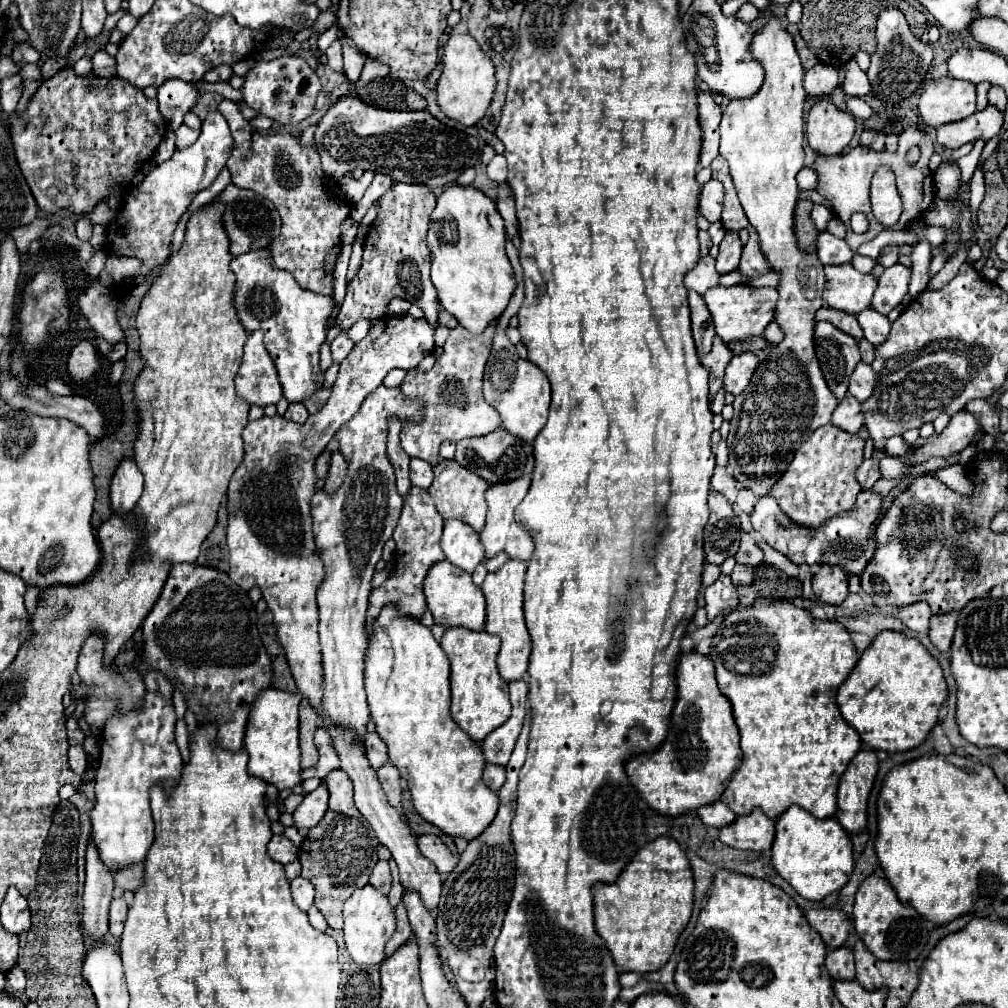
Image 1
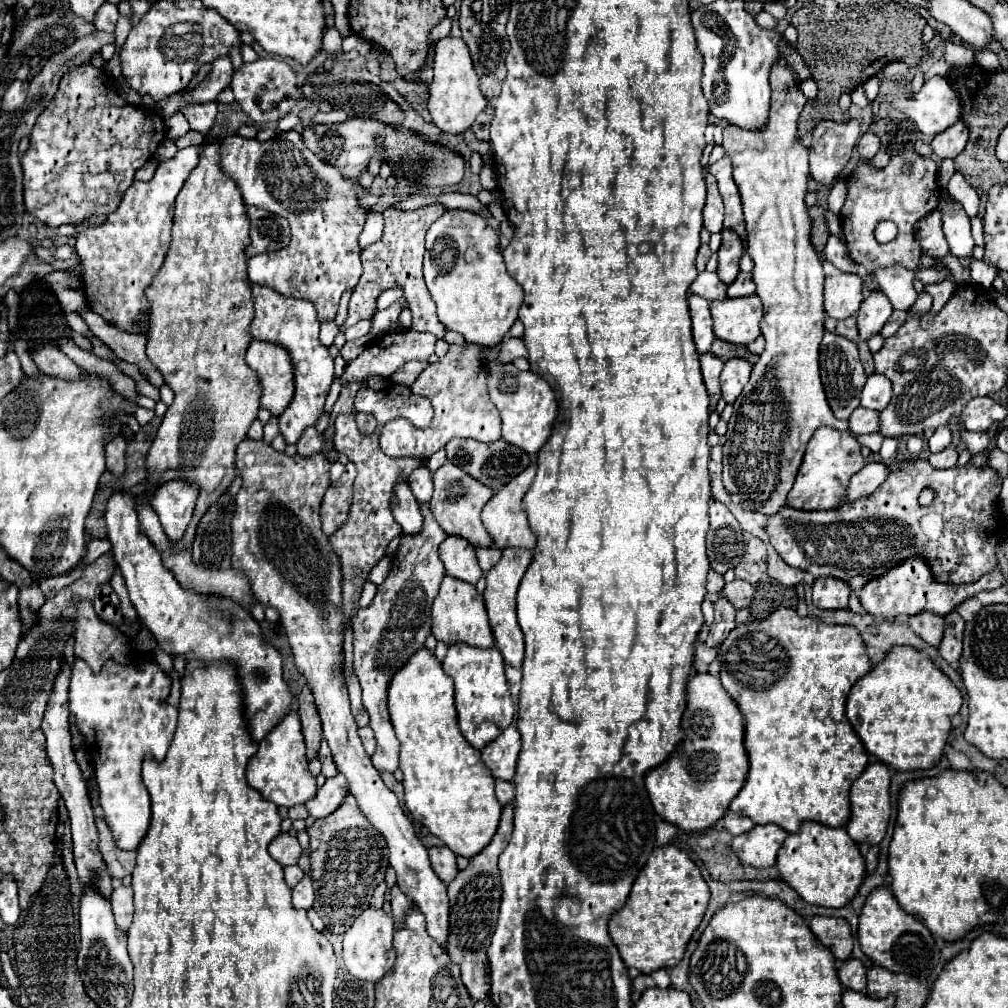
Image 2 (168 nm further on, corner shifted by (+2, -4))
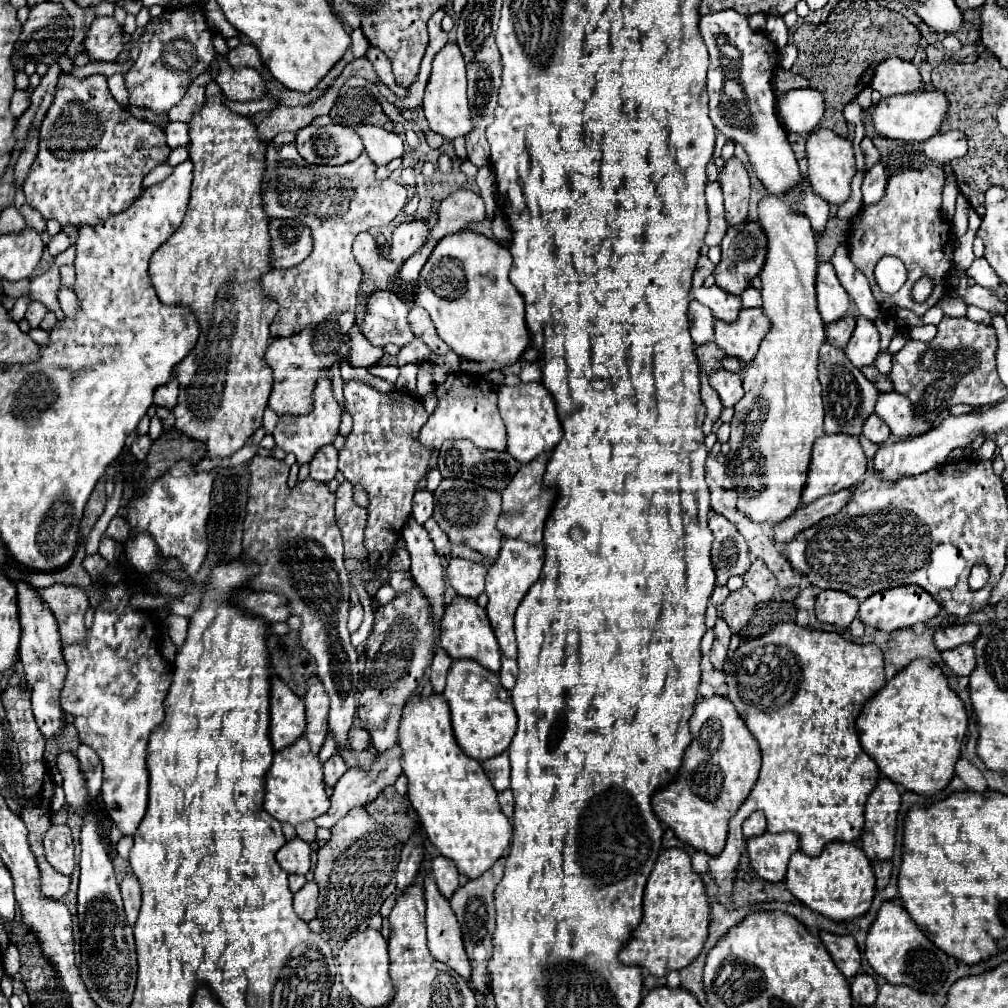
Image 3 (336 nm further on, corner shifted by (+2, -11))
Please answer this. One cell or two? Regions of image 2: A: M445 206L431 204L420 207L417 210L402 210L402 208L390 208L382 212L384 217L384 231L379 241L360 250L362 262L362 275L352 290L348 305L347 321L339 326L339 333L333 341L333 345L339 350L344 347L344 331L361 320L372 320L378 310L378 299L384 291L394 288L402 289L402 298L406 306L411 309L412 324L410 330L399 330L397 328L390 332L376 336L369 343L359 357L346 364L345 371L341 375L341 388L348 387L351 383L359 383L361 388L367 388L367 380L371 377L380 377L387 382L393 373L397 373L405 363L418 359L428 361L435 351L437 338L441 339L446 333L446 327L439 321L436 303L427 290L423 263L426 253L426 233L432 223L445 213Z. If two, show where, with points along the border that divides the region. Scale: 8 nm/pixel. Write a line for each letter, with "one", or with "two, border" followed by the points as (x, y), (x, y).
A: two, border (410, 330), (428, 332), (436, 338)

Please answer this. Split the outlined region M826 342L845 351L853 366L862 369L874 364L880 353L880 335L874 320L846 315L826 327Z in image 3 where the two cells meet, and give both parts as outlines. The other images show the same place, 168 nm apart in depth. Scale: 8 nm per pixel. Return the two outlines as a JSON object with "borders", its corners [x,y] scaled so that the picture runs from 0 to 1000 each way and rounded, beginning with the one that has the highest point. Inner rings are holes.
{"borders":[[[[839,313],[819,324],[819,339],[837,346],[842,340],[849,323],[849,315]]],[[[852,313],[842,340],[837,345],[838,354],[846,363],[855,366],[867,361],[870,350],[873,350],[873,332],[867,317]]]]}

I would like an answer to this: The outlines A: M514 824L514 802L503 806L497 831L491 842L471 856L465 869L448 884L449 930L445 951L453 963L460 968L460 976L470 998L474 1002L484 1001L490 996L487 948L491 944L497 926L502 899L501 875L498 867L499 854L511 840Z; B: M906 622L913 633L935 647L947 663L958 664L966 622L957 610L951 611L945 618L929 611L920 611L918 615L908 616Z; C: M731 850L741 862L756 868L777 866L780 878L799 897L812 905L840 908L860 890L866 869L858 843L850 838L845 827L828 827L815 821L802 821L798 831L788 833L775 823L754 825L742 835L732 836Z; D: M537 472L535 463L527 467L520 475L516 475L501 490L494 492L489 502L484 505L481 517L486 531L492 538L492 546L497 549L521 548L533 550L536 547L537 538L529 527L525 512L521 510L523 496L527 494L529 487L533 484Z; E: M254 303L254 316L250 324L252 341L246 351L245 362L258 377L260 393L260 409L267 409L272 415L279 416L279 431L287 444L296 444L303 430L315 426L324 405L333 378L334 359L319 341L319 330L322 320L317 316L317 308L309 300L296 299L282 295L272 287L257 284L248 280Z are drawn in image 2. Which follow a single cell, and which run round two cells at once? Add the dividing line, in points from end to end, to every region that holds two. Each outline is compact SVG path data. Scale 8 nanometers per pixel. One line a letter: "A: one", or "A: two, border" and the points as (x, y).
A: one
B: two, border (944, 618), (942, 634), (936, 648)
C: two, border (788, 833), (776, 853), (776, 865)
D: one
E: two, border (252, 340), (275, 342), (289, 355), (293, 392), (288, 404), (277, 415)

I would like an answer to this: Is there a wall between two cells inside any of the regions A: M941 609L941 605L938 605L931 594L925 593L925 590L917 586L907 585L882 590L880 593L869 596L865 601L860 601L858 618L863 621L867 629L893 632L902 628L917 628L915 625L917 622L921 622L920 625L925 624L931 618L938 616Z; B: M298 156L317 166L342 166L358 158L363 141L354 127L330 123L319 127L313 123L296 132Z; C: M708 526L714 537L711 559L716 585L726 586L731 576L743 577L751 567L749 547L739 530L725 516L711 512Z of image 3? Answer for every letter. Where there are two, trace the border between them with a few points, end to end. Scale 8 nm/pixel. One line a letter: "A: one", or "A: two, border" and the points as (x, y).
A: one
B: one
C: one

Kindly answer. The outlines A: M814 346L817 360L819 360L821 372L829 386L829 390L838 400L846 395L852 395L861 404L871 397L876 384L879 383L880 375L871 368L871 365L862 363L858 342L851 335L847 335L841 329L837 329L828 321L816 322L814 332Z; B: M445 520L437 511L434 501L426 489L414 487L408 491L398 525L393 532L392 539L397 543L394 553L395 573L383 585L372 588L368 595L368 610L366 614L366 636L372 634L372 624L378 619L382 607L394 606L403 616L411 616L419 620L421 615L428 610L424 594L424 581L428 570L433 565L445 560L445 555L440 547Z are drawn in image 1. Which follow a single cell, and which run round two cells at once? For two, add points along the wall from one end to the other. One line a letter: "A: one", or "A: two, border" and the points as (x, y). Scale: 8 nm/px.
A: two, border (861, 362), (850, 375), (847, 383), (848, 393)
B: one

